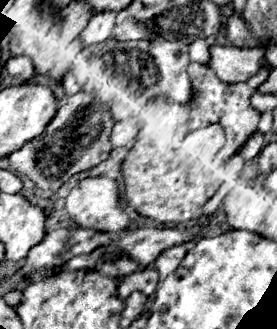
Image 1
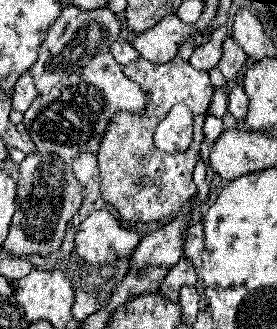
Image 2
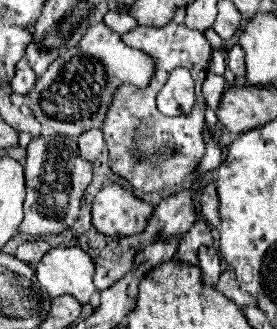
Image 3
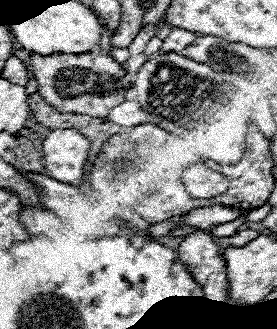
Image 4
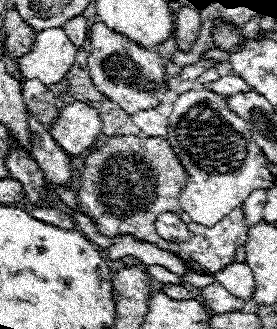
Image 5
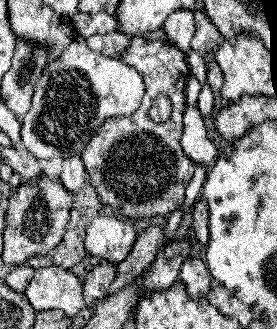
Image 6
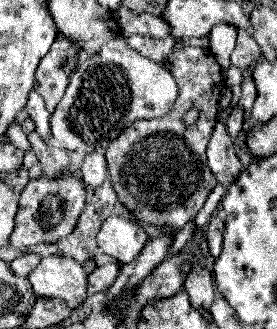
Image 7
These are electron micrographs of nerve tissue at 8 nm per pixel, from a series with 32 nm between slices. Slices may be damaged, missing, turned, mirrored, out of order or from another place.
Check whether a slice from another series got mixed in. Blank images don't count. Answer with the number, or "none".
none

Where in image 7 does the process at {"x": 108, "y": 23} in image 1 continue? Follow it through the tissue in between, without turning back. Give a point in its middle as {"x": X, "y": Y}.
{"x": 36, "y": 105}

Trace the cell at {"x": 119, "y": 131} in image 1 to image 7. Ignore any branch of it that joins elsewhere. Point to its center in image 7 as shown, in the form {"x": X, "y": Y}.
{"x": 94, "y": 169}

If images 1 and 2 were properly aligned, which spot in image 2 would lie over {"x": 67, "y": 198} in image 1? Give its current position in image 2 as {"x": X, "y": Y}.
{"x": 75, "y": 247}

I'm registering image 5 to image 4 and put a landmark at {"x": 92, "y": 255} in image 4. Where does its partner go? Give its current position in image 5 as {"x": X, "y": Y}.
{"x": 39, "y": 236}

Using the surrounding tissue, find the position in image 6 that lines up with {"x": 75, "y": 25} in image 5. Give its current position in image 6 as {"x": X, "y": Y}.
{"x": 16, "y": 281}

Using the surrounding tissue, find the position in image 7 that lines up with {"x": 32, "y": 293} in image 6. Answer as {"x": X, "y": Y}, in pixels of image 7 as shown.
{"x": 37, "y": 280}

